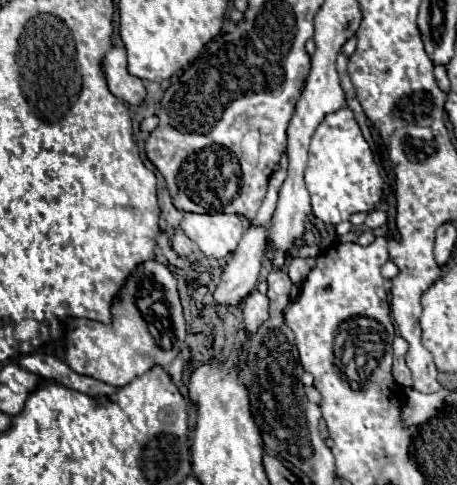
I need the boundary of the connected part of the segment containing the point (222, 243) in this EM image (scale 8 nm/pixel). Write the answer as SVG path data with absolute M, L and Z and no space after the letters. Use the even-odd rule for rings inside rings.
M184 213L180 229L200 247L206 257L222 259L236 251L240 237L244 235L244 225L238 215L196 215Z

